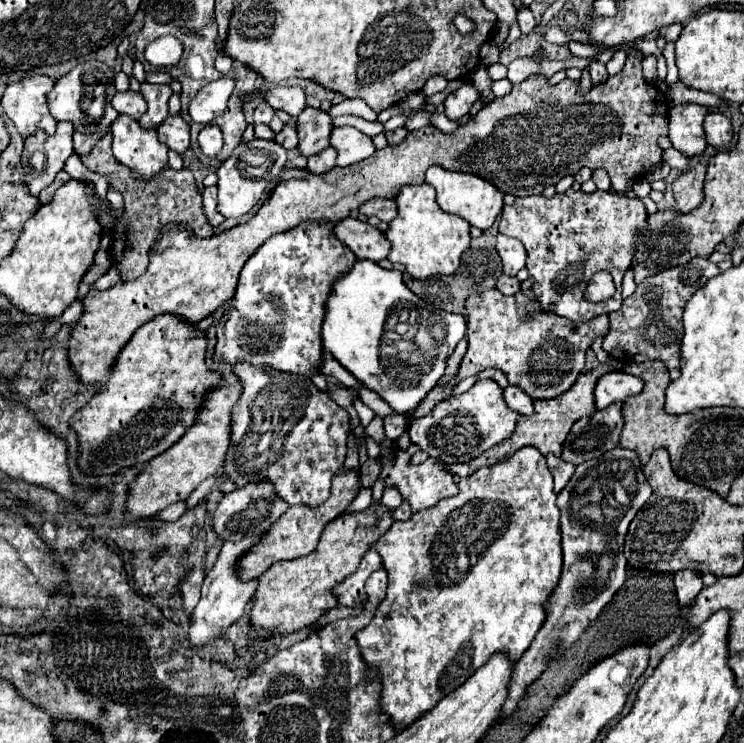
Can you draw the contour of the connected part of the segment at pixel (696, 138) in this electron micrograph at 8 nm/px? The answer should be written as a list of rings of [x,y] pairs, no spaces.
[[[681,104],[673,106],[669,114],[669,140],[673,148],[687,156],[697,156],[707,148],[703,120],[709,108],[701,104]]]

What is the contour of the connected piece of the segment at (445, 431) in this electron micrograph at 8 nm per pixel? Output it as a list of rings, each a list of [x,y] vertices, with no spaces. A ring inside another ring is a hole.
[[[479,380],[469,392],[447,398],[435,404],[427,416],[413,420],[409,426],[409,438],[431,458],[439,458],[445,464],[469,462],[511,436],[519,418],[519,414],[503,404],[503,388],[495,380]]]

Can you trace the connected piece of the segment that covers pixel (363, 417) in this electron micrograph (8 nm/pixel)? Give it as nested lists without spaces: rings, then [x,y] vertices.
[[[357,397],[354,401],[353,401],[353,405],[357,411],[357,414],[359,416],[359,420],[360,420],[360,424],[363,427],[366,427],[371,421],[372,419],[375,417],[375,413],[368,408],[359,397]]]

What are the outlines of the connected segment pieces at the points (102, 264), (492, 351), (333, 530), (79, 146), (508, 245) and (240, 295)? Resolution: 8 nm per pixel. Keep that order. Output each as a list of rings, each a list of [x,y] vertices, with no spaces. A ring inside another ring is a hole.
[[[99,250],[97,256],[99,256],[99,260],[97,260],[97,262],[91,266],[91,270],[87,270],[87,274],[83,276],[83,282],[87,282],[87,284],[93,284],[95,280],[99,280],[99,278],[111,268],[113,258],[111,258],[111,254],[109,254],[107,250]]]
[[[497,288],[467,298],[467,340],[469,348],[459,366],[457,382],[475,376],[485,368],[503,370],[511,384],[521,386],[533,400],[547,400],[569,390],[585,366],[585,352],[593,338],[605,336],[609,318],[575,322],[553,312],[543,312],[531,290],[505,296]]]
[[[373,502],[363,512],[349,512],[335,518],[327,524],[327,530],[321,536],[315,552],[273,564],[267,572],[259,576],[259,588],[255,592],[255,602],[251,606],[251,622],[255,626],[253,636],[265,638],[267,630],[273,632],[295,632],[303,626],[311,626],[325,612],[337,606],[337,596],[333,594],[335,584],[343,582],[355,568],[367,550],[375,546],[375,542],[391,528],[393,510],[383,506],[381,502]]]
[[[103,128],[101,132],[93,132],[93,134],[81,134],[81,132],[75,132],[73,134],[73,144],[75,144],[75,154],[83,156],[83,154],[89,154],[91,148],[97,144],[97,140],[105,134],[107,130]]]
[[[497,234],[497,252],[503,260],[503,274],[515,276],[525,266],[527,252],[519,240]]]
[[[299,224],[291,232],[271,236],[243,266],[231,308],[225,310],[217,326],[215,362],[249,362],[255,366],[269,366],[279,372],[303,374],[307,378],[321,372],[321,322],[325,314],[325,300],[331,292],[333,280],[355,264],[355,254],[335,236],[335,224]]]

